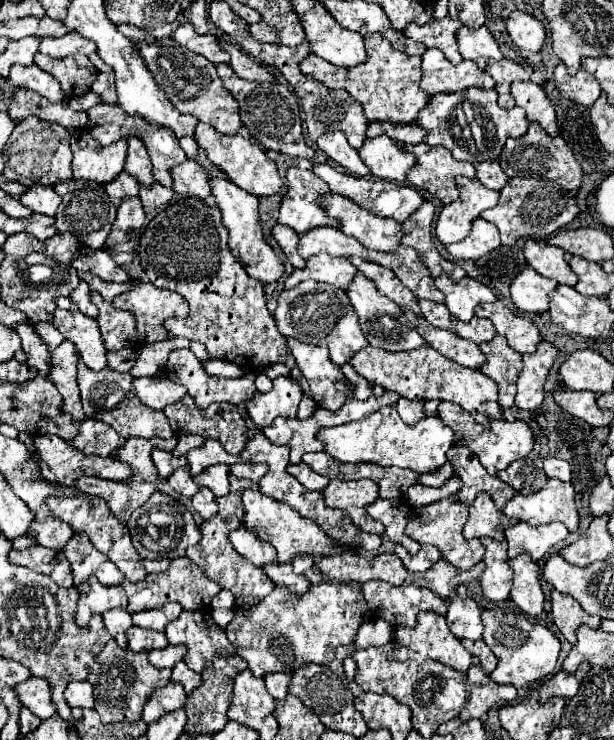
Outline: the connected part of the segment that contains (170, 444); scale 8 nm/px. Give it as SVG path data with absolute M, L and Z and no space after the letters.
M129 438L121 448L119 452L115 454L119 462L127 462L131 466L131 478L129 482L113 482L113 480L103 480L103 478L91 478L91 476L81 476L77 482L75 482L75 488L79 488L81 492L85 494L93 494L93 496L99 496L107 502L109 510L113 512L113 516L119 520L119 522L127 522L129 520L129 514L137 508L137 506L143 506L149 496L153 492L157 492L157 486L159 486L159 474L157 474L157 468L153 466L153 460L151 460L151 450L153 448L161 448L161 450L173 450L177 444L177 438L169 438L169 440L163 440L163 438L151 438L151 440L145 440L145 438Z

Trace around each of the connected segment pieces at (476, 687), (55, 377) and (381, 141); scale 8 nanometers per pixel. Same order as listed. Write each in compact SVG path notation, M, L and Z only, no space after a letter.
M481 664L471 666L467 670L467 678L469 678L469 686L471 686L471 694L459 714L461 722L469 722L473 718L485 718L487 710L491 706L495 706L501 700L515 700L517 698L517 690L513 686L505 686L505 684L497 684L493 682Z
M65 340L61 342L61 346L57 346L57 350L53 350L53 366L49 372L49 378L55 382L59 394L63 396L63 406L65 412L73 416L73 420L83 420L83 408L81 408L81 400L79 400L79 388L77 388L77 352L75 346Z
M385 136L367 138L359 150L361 160L375 178L403 182L409 168L415 164L413 154L403 152L397 142Z

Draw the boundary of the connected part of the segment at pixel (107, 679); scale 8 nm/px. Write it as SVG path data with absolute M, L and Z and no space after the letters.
M113 640L105 644L97 662L93 666L93 674L89 674L89 682L93 686L95 696L95 710L101 716L101 722L115 724L115 722L137 722L141 718L143 706L153 696L153 690L165 688L169 684L171 670L169 668L155 668L147 660L147 652L133 654L129 648L119 648Z

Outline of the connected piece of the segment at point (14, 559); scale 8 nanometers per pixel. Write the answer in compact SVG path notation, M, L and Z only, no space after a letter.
M29 546L25 550L11 550L9 560L15 566L25 566L35 572L51 576L63 588L73 588L71 566L61 550L49 550L43 546Z

